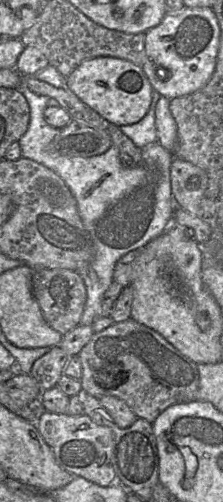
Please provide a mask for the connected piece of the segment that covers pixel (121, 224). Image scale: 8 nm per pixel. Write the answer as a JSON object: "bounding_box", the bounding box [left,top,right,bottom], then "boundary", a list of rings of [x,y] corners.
{"bounding_box":[18,84,177,325],"boundary":[[[21,84],[18,90],[30,107],[28,129],[19,140],[22,157],[46,166],[63,179],[76,200],[79,216],[94,242],[92,260],[75,270],[86,287],[86,304],[80,325],[92,325],[101,314],[102,297],[113,282],[117,261],[131,251],[140,250],[167,230],[169,221],[170,224],[173,222],[175,203],[171,192],[170,166],[177,143],[177,126],[170,112],[170,99],[161,96],[155,106],[157,141],[140,148],[141,162],[134,168],[127,168],[122,165],[119,150],[113,145],[105,153],[92,157],[49,153],[47,146],[60,131],[48,125],[44,119],[43,113],[50,97],[32,92],[25,84]]]}

